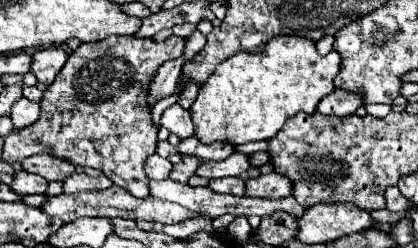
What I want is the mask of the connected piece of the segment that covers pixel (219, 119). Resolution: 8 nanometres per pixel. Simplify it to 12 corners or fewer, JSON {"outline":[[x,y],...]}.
{"outline":[[274,37],[222,61],[196,137],[268,141],[334,91],[340,53]]}

